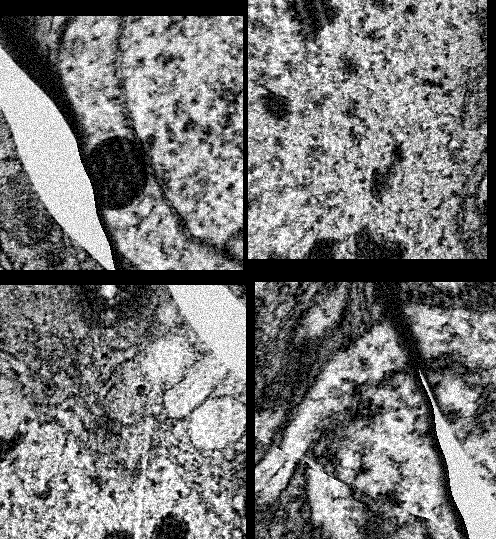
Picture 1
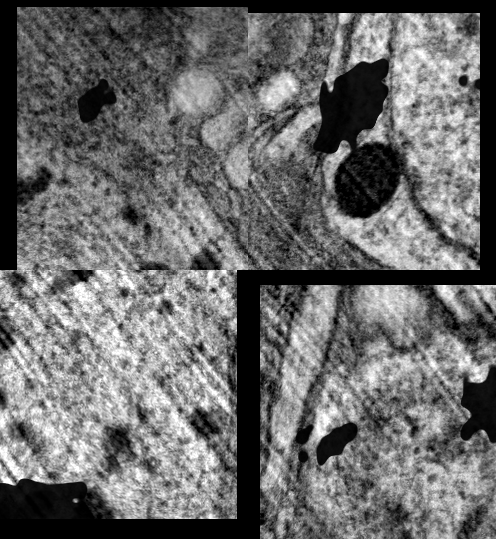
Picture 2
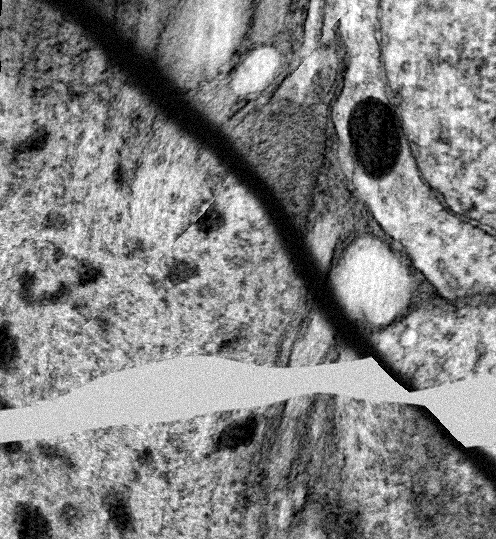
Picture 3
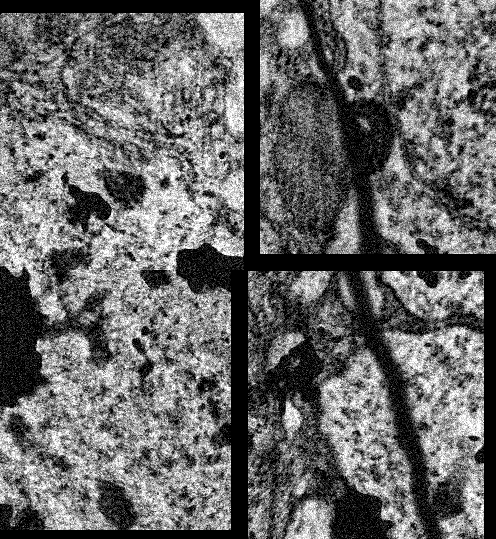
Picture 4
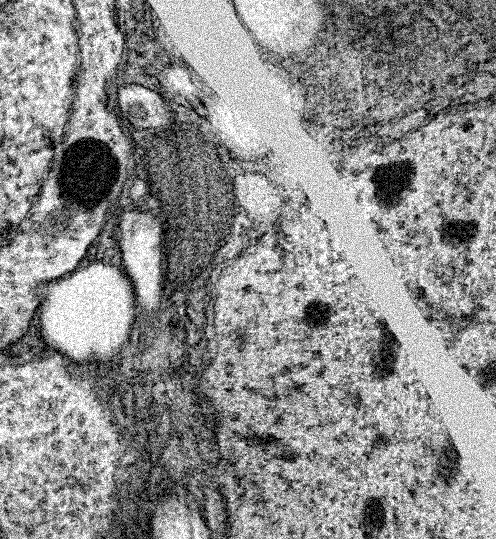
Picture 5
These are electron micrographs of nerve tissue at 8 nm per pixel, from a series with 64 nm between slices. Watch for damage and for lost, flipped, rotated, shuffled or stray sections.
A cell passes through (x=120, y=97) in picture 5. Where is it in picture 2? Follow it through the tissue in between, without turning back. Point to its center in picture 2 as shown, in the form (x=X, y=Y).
(x=312, y=126)

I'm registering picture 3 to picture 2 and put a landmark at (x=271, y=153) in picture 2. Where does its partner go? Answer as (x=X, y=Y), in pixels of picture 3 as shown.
(x=277, y=108)

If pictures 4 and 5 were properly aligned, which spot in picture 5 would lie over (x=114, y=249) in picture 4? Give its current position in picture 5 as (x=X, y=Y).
(x=418, y=217)

